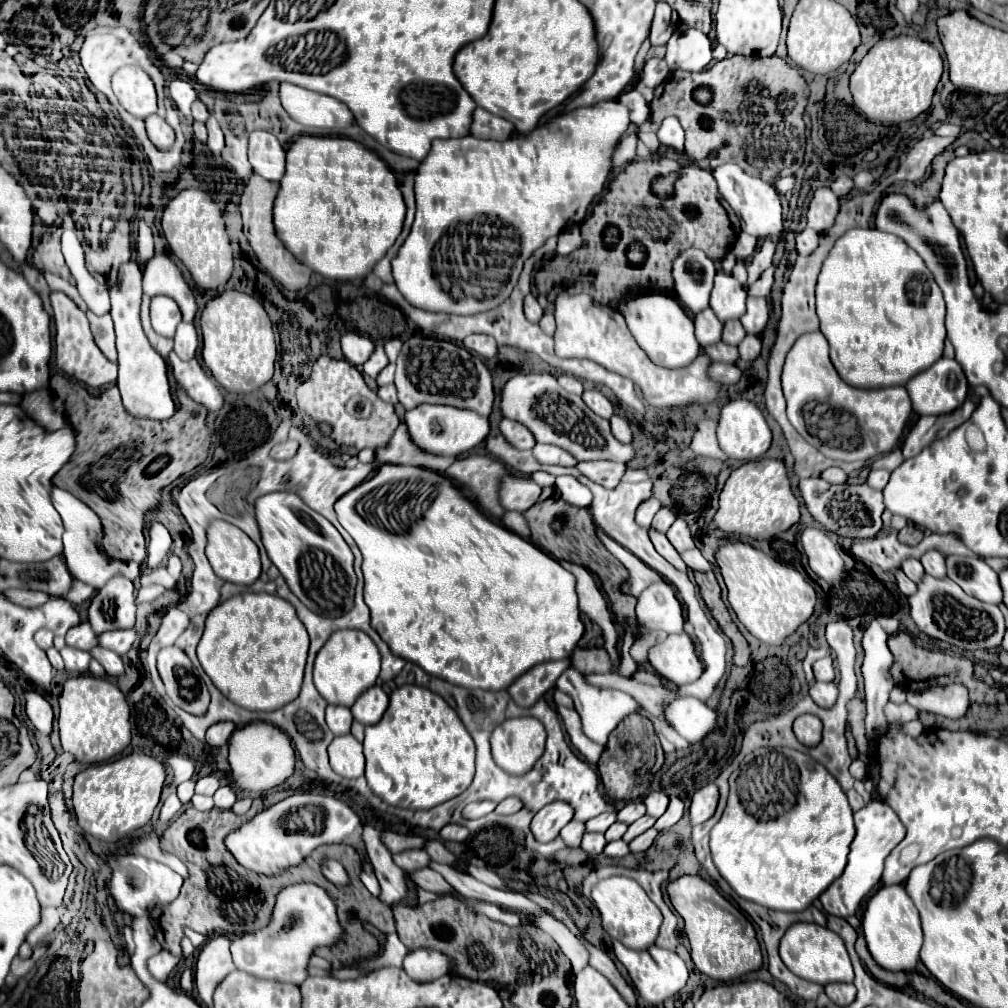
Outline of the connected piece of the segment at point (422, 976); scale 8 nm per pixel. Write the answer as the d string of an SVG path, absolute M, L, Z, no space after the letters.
M433 949L410 951L403 961L403 969L418 982L429 982L447 975L451 961Z

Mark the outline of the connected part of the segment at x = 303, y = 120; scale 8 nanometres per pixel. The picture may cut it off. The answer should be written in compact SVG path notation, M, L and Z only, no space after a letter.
M279 83L279 99L289 117L307 127L349 127L353 123L351 111L341 101L293 83Z

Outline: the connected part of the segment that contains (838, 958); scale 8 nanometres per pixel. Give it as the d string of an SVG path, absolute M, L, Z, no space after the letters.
M793 923L787 933L783 935L783 941L779 945L779 955L783 959L783 963L799 977L819 983L819 985L827 985L827 983L835 983L835 981L843 981L843 983L851 983L853 981L853 967L847 955L847 949L843 945L843 939L833 933L827 927L821 927L817 923Z

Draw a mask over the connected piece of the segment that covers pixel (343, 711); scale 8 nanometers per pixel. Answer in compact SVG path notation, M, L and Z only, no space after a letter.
M337 705L327 707L325 719L327 719L327 725L333 735L347 735L351 729L351 723L353 723L351 711L347 707L337 707Z

